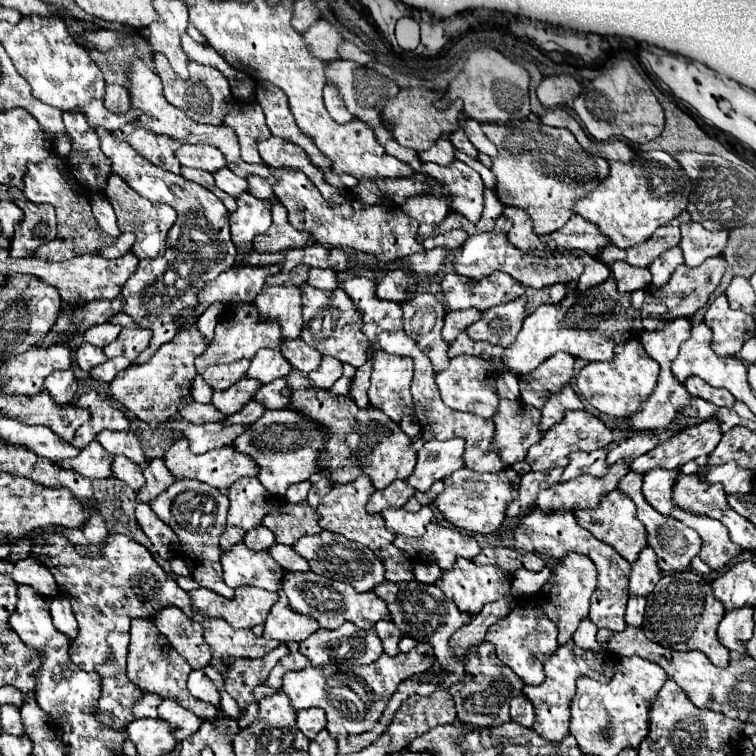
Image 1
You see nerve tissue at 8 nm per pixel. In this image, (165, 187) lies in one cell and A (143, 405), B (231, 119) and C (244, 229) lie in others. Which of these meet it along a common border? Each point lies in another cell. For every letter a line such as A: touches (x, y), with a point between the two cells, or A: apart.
A: touches (156, 350)
B: apart
C: touches (230, 233)

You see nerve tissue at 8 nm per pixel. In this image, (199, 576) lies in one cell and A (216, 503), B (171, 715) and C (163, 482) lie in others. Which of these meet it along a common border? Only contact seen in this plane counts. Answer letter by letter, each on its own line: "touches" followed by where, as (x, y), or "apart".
A: touches (207, 560)
B: apart
C: apart

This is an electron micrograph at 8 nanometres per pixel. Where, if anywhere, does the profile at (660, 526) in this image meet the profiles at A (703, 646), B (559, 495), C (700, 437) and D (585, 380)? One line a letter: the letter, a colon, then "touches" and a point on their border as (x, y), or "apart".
A: touches (676, 572)
B: touches (621, 479)
C: touches (635, 472)
D: apart

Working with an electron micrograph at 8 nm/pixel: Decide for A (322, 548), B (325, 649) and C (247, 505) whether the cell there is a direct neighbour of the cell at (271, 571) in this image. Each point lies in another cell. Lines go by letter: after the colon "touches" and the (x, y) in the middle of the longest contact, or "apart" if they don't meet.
A: apart
B: apart
C: touches (232, 546)

